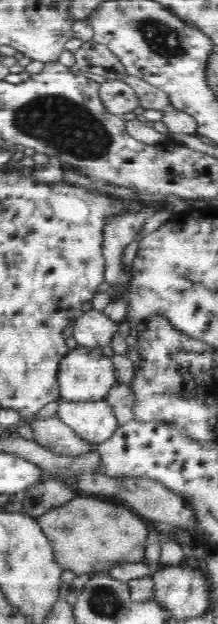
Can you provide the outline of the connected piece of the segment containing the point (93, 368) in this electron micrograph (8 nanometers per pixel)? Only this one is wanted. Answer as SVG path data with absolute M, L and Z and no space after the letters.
M76 347L69 350L58 366L58 384L60 398L68 402L94 402L105 400L108 390L118 382L116 370L111 358L103 355L100 349Z

